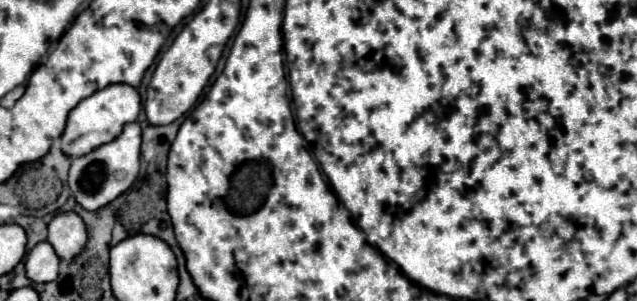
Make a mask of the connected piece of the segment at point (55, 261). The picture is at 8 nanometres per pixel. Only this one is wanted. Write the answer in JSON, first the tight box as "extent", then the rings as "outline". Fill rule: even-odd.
{"extent":[25,242,61,282],"outline":[[[39,242],[25,260],[25,270],[27,276],[33,282],[51,282],[59,276],[59,266],[61,266],[61,258],[57,256],[57,252],[53,250],[53,246],[49,242]]]}

